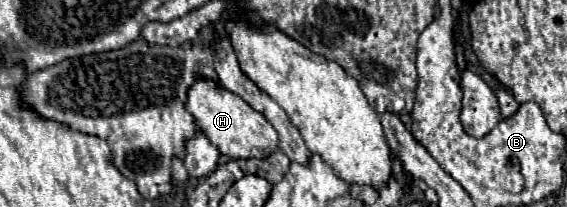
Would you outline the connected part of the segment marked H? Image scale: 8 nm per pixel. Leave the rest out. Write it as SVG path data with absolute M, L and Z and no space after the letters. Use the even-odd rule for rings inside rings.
M198 79L190 91L186 109L196 117L198 127L230 159L266 159L278 149L278 133L272 123L254 111L242 97L218 87L214 81Z

